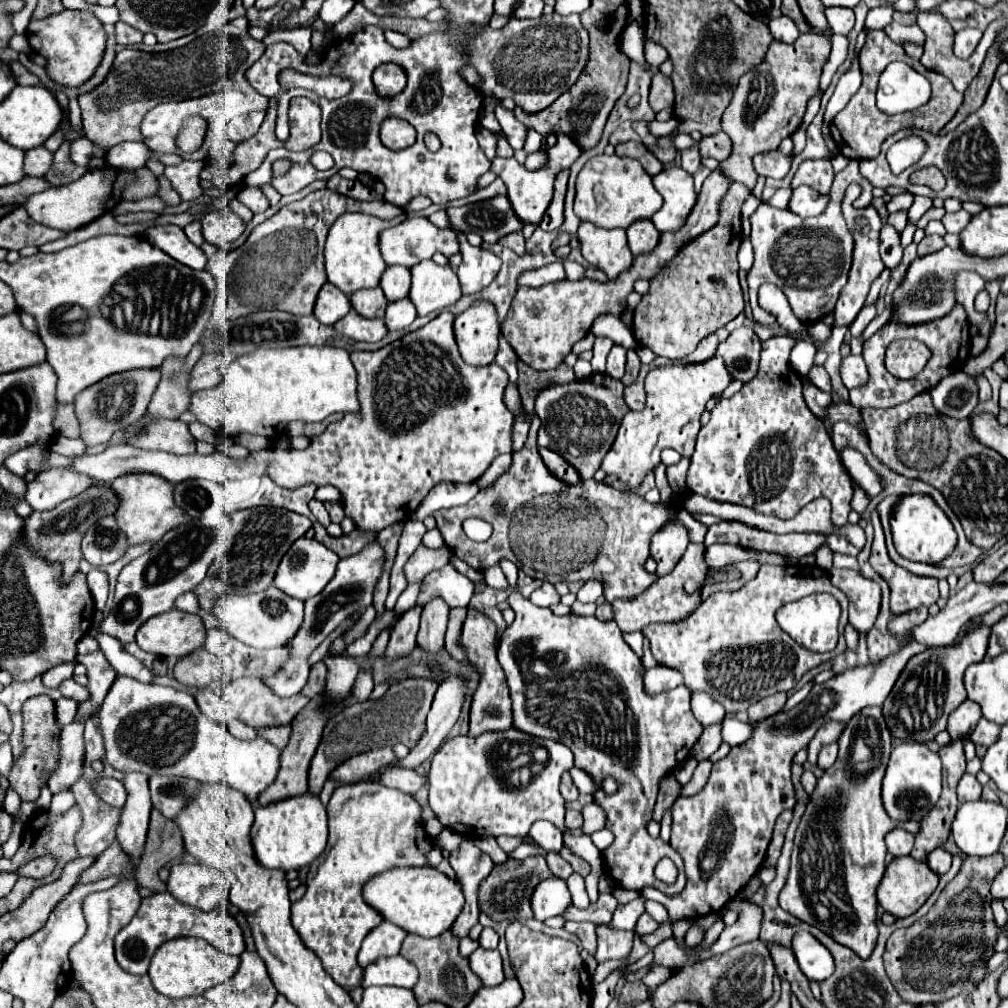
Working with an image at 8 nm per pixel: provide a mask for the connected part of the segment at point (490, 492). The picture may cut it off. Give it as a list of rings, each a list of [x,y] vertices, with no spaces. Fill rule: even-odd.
[[[533,415],[525,447],[521,451],[513,453],[511,469],[503,477],[499,477],[499,481],[493,487],[481,489],[467,505],[451,507],[451,509],[439,509],[439,511],[433,513],[433,517],[437,519],[437,527],[441,531],[441,537],[445,539],[447,547],[451,551],[455,551],[455,555],[459,551],[459,559],[463,559],[469,567],[485,571],[493,565],[499,565],[501,559],[509,559],[519,569],[529,567],[529,569],[535,569],[535,571],[541,571],[541,573],[559,575],[559,573],[577,571],[585,563],[591,563],[593,565],[593,577],[603,583],[605,599],[609,603],[613,603],[619,597],[631,599],[631,597],[643,593],[651,583],[657,581],[657,575],[647,573],[643,565],[649,557],[649,541],[651,541],[653,533],[657,533],[669,519],[673,519],[677,515],[677,519],[689,531],[689,541],[691,543],[703,543],[707,527],[703,523],[699,523],[697,519],[693,519],[685,509],[675,511],[671,505],[665,505],[665,503],[653,505],[653,503],[647,503],[643,497],[637,497],[635,493],[617,491],[617,489],[613,489],[605,483],[599,483],[595,479],[585,479],[577,485],[569,485],[569,483],[557,479],[551,471],[547,471],[547,467],[545,467],[545,463],[543,463],[543,459],[537,451],[539,425],[541,425],[541,419],[537,415]],[[467,517],[485,519],[487,523],[491,523],[493,525],[491,539],[485,541],[485,543],[471,541],[463,533],[463,527],[461,527]]]

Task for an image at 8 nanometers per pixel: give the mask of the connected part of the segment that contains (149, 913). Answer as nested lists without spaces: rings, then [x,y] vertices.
[[[155,893],[153,897],[143,899],[137,915],[129,925],[125,925],[117,937],[115,937],[115,957],[121,969],[133,975],[145,975],[149,969],[149,961],[159,945],[163,945],[169,939],[177,937],[201,937],[213,947],[219,947],[219,951],[229,953],[229,955],[241,955],[245,951],[245,939],[239,923],[235,921],[233,915],[229,915],[227,905],[221,903],[213,911],[205,913],[199,911],[197,907],[189,907],[179,903],[171,893]]]

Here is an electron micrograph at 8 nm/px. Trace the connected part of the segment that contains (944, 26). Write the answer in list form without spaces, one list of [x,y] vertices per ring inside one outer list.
[[[917,13],[917,25],[923,29],[923,33],[925,33],[925,37],[927,37],[927,41],[925,41],[925,53],[923,53],[923,57],[921,57],[921,63],[923,63],[925,67],[929,67],[931,71],[937,71],[937,73],[945,75],[945,77],[953,83],[953,87],[963,93],[963,91],[969,87],[969,83],[977,77],[979,67],[981,67],[981,63],[983,63],[983,55],[985,55],[987,49],[993,45],[993,39],[991,39],[991,41],[981,41],[981,43],[977,45],[977,49],[975,49],[975,53],[973,53],[969,59],[957,59],[957,57],[953,55],[953,49],[951,49],[951,47],[953,47],[953,35],[955,35],[955,31],[951,29],[949,21],[945,21],[945,17],[941,17],[939,13],[937,13],[937,15],[935,15],[935,13]]]

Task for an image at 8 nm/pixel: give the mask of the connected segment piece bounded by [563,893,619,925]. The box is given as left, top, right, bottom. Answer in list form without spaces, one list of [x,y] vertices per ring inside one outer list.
[[[603,893],[599,895],[599,901],[595,905],[589,905],[587,909],[577,909],[575,905],[571,905],[563,917],[567,921],[591,921],[595,925],[601,925],[601,923],[609,923],[615,909],[617,909],[617,899],[611,895],[611,893]]]

